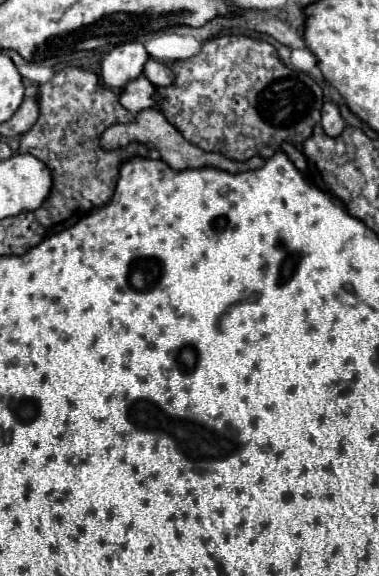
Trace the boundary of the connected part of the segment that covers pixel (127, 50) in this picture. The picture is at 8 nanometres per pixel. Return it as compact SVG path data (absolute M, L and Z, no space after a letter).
M137 41L117 45L101 59L101 79L111 89L121 89L131 79L143 75L143 65L147 63L149 53Z

